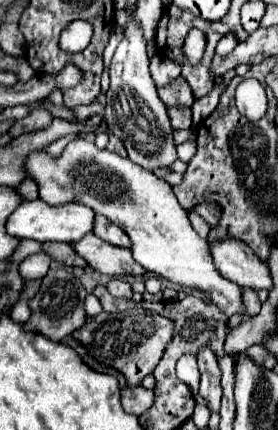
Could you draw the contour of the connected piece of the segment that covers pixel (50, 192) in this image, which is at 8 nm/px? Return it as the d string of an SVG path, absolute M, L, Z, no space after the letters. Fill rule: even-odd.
M74 138L58 158L46 152L32 152L26 160L26 172L38 182L38 192L44 202L80 202L118 224L132 240L134 260L148 272L164 276L180 286L208 292L212 302L218 304L226 316L244 312L242 288L218 274L206 240L194 232L186 210L178 204L166 180L128 158L96 148L96 144L86 138Z

